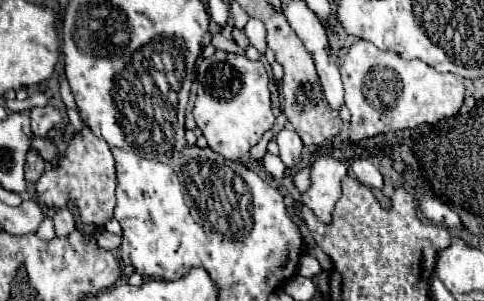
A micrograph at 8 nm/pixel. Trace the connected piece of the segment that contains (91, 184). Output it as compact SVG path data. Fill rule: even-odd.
M86 127L82 129L82 133L70 139L60 167L46 171L36 183L38 201L44 205L44 209L64 207L70 199L74 199L82 223L98 225L98 227L102 227L106 221L112 219L112 211L116 207L114 189L116 189L116 173L114 173L114 157L110 153L110 147L102 137L96 137Z

